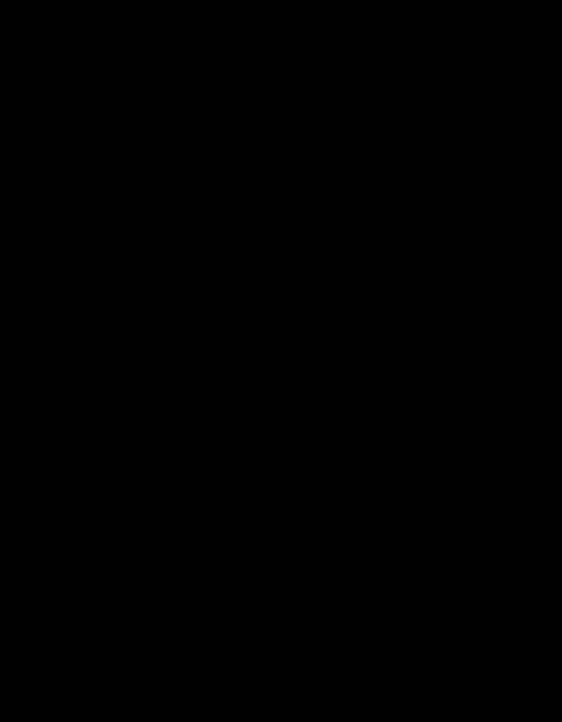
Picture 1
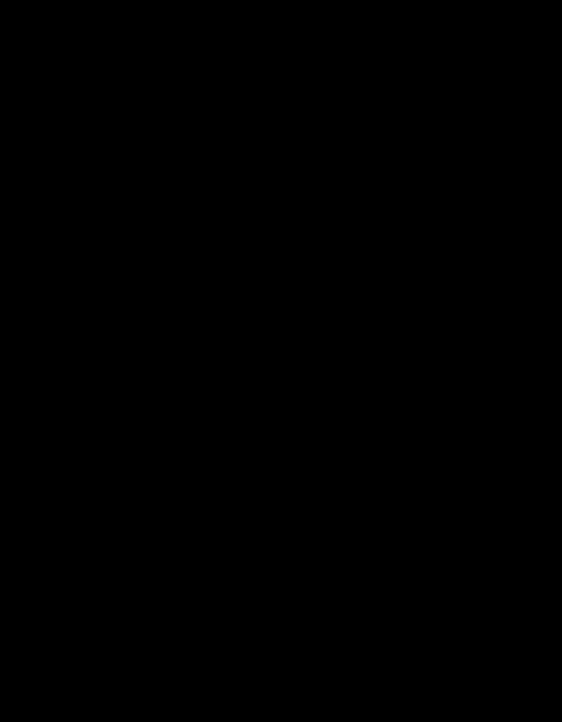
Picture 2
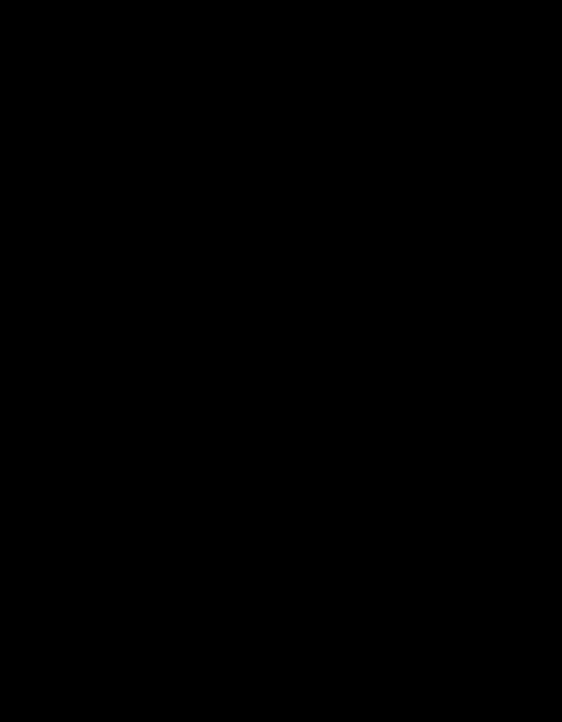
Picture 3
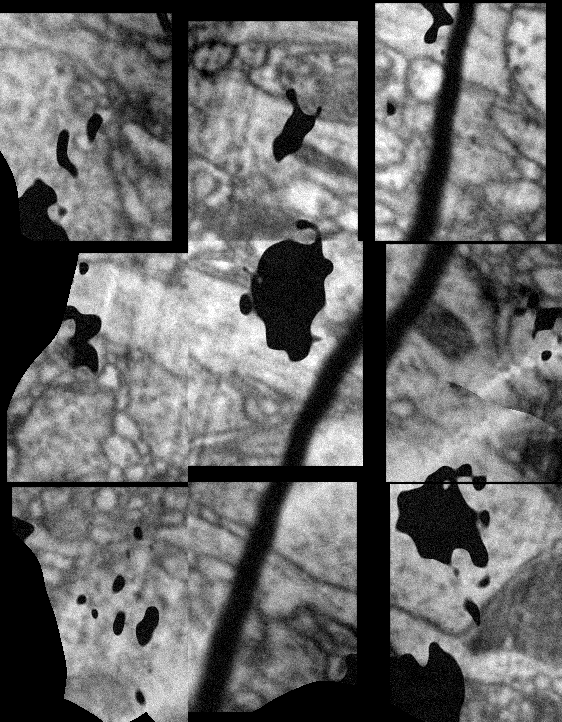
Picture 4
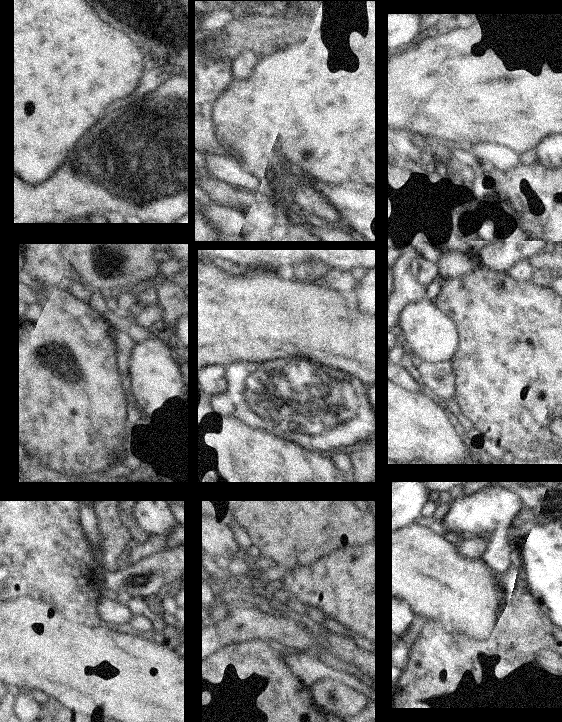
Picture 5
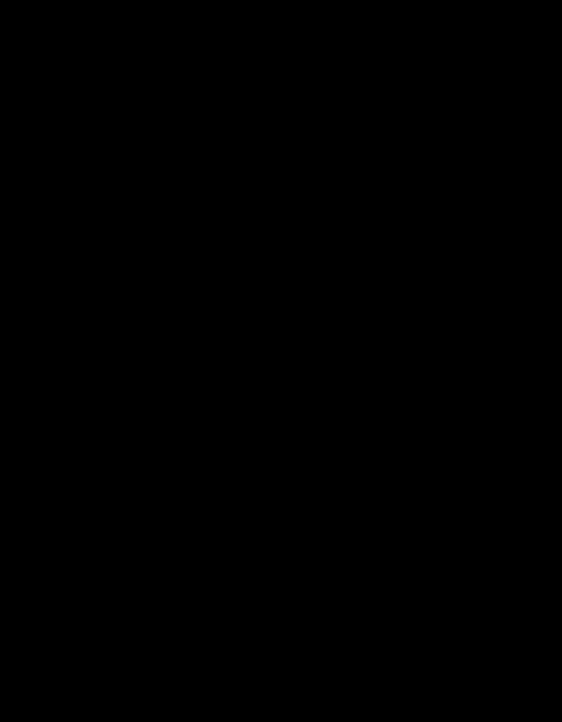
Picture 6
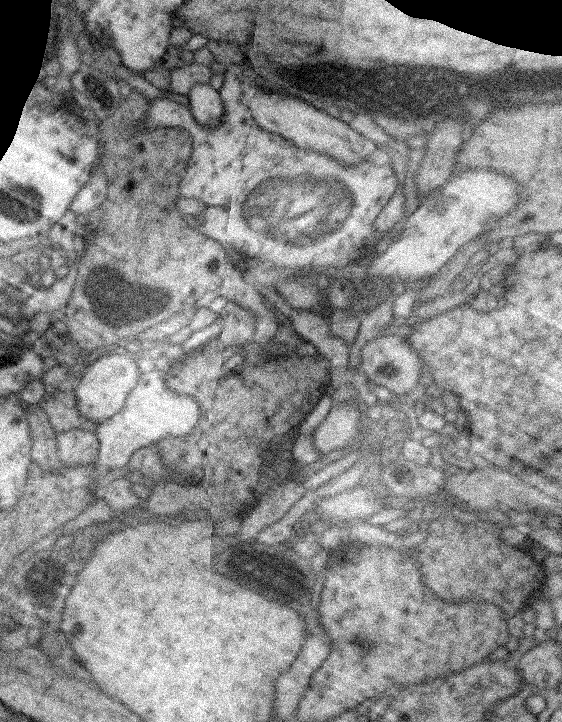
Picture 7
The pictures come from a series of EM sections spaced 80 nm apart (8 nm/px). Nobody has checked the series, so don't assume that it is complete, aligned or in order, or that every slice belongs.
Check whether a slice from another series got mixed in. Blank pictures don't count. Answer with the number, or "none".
none

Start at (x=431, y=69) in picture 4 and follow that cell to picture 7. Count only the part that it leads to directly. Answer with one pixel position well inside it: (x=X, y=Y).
(x=206, y=106)

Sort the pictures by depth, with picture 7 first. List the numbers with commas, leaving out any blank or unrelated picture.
7, 5, 4

